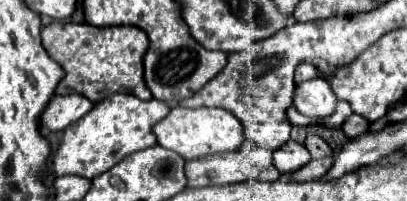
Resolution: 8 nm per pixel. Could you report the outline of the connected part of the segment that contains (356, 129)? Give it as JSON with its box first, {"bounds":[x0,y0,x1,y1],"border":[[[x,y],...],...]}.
{"bounds":[342,114,370,138],"border":[[[352,114],[352,116],[346,120],[346,124],[342,126],[342,130],[346,132],[348,138],[356,138],[356,136],[364,134],[368,128],[370,128],[370,122],[364,120],[364,118],[358,116],[358,114]]]}

